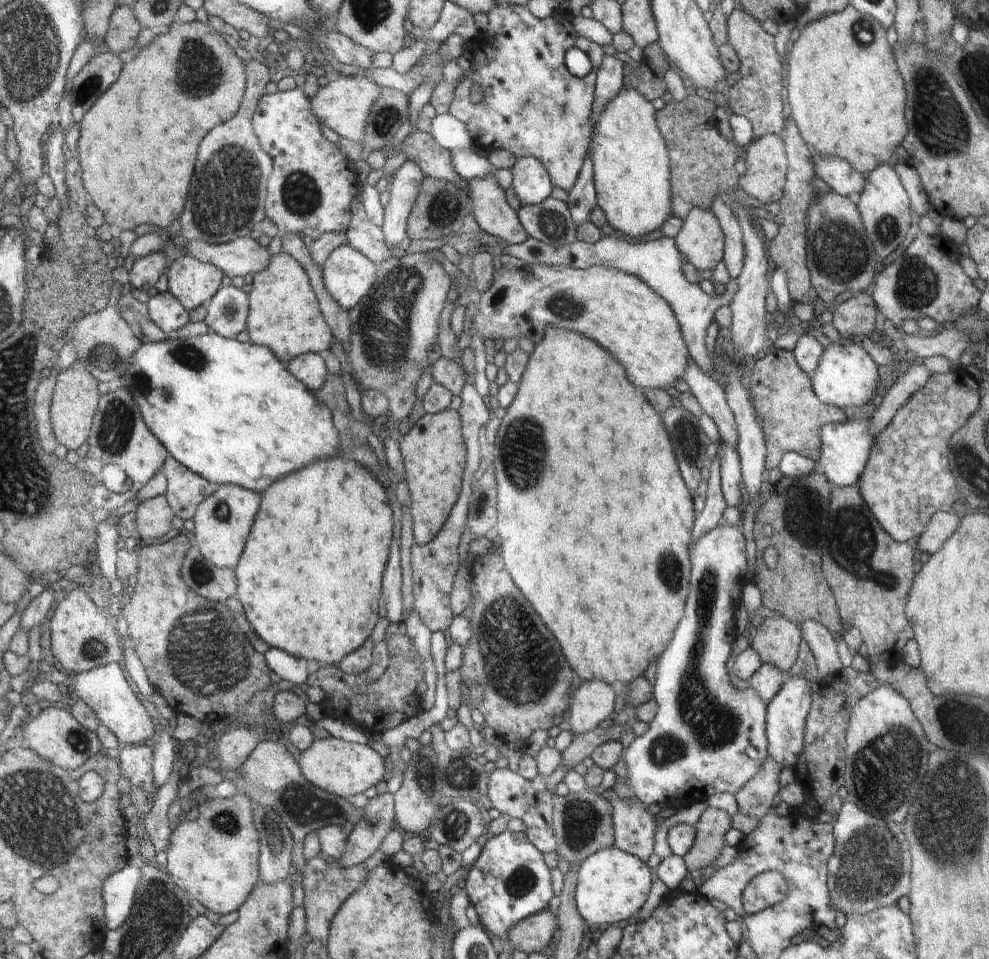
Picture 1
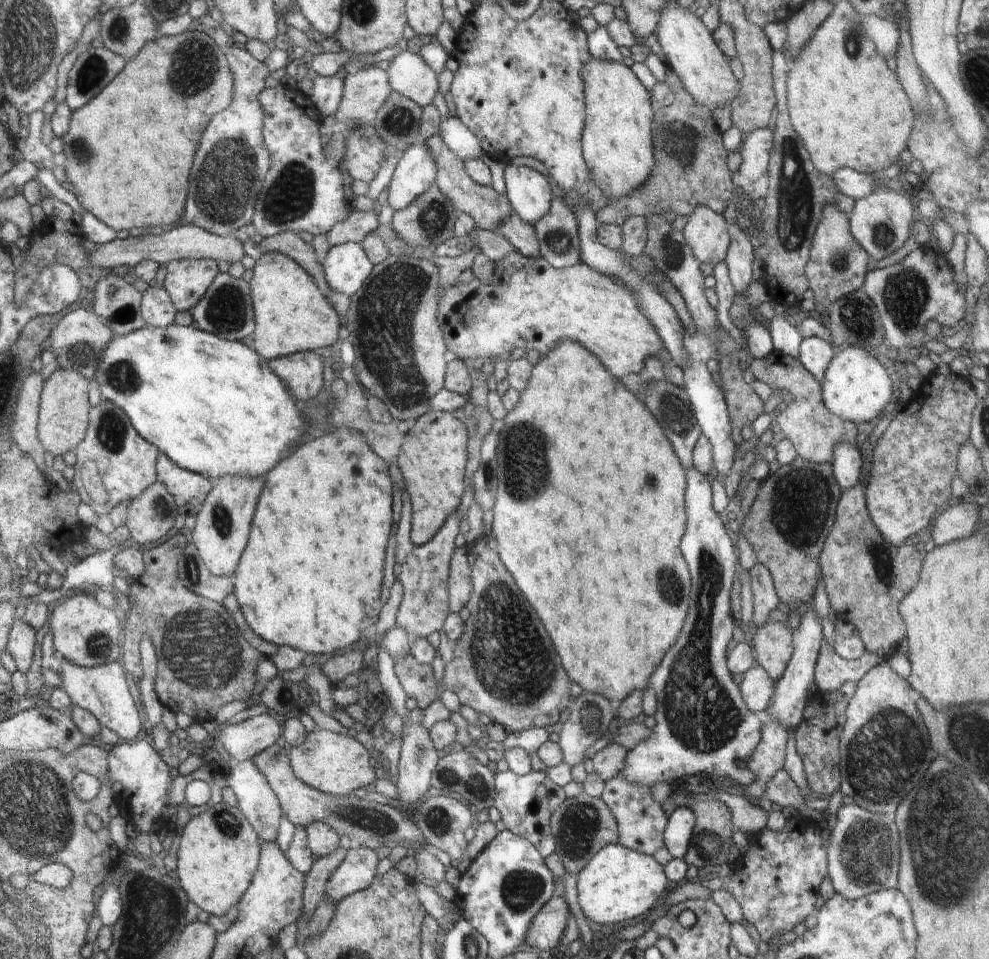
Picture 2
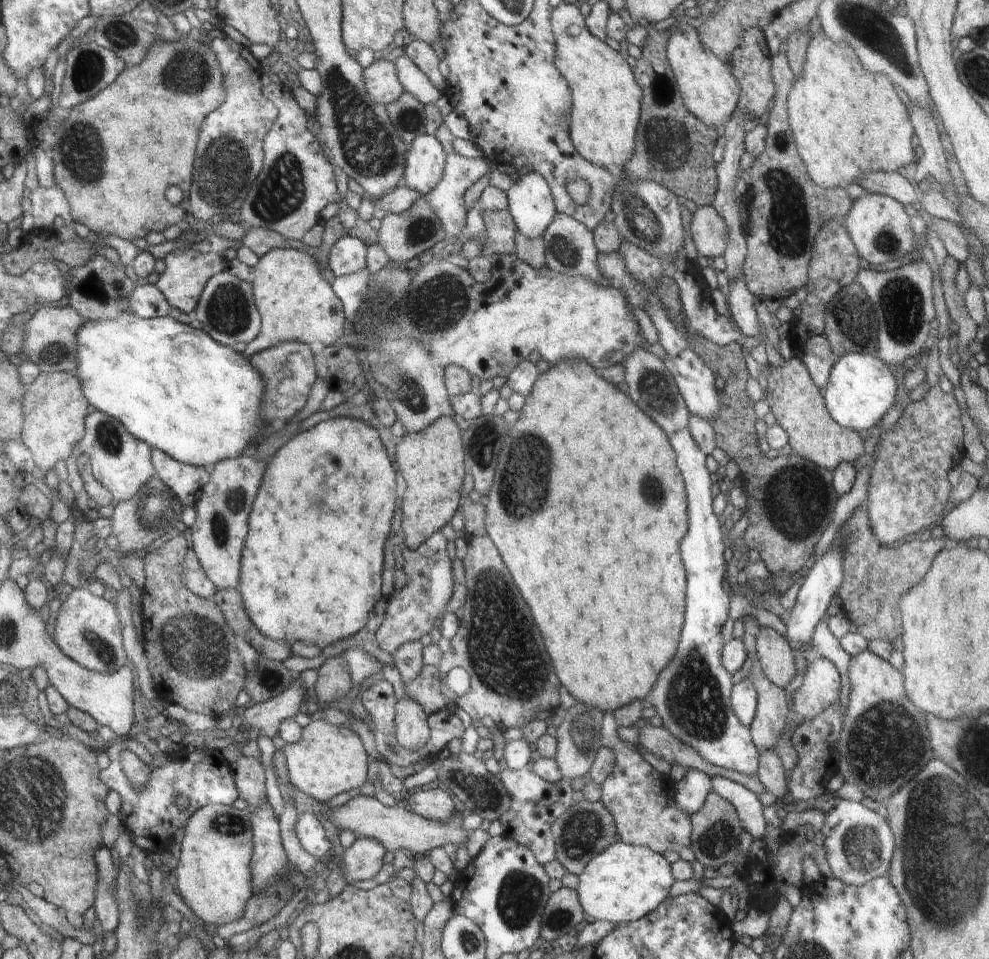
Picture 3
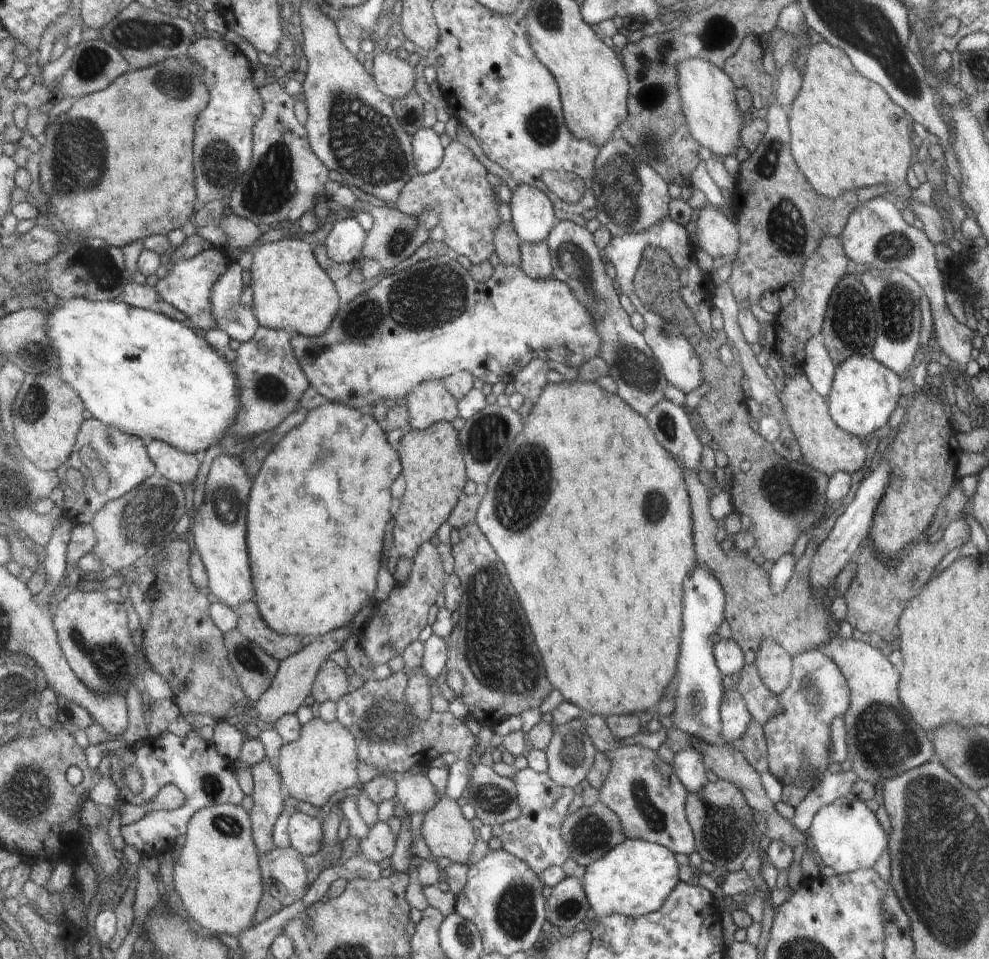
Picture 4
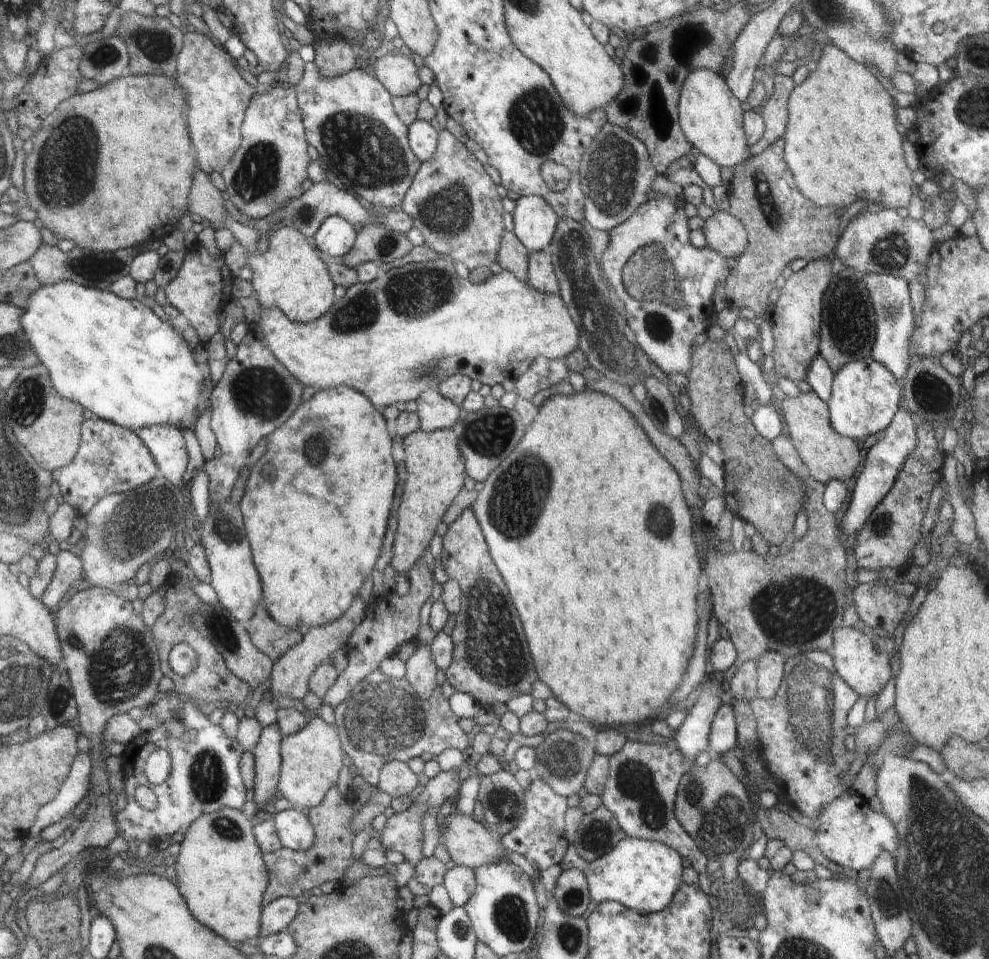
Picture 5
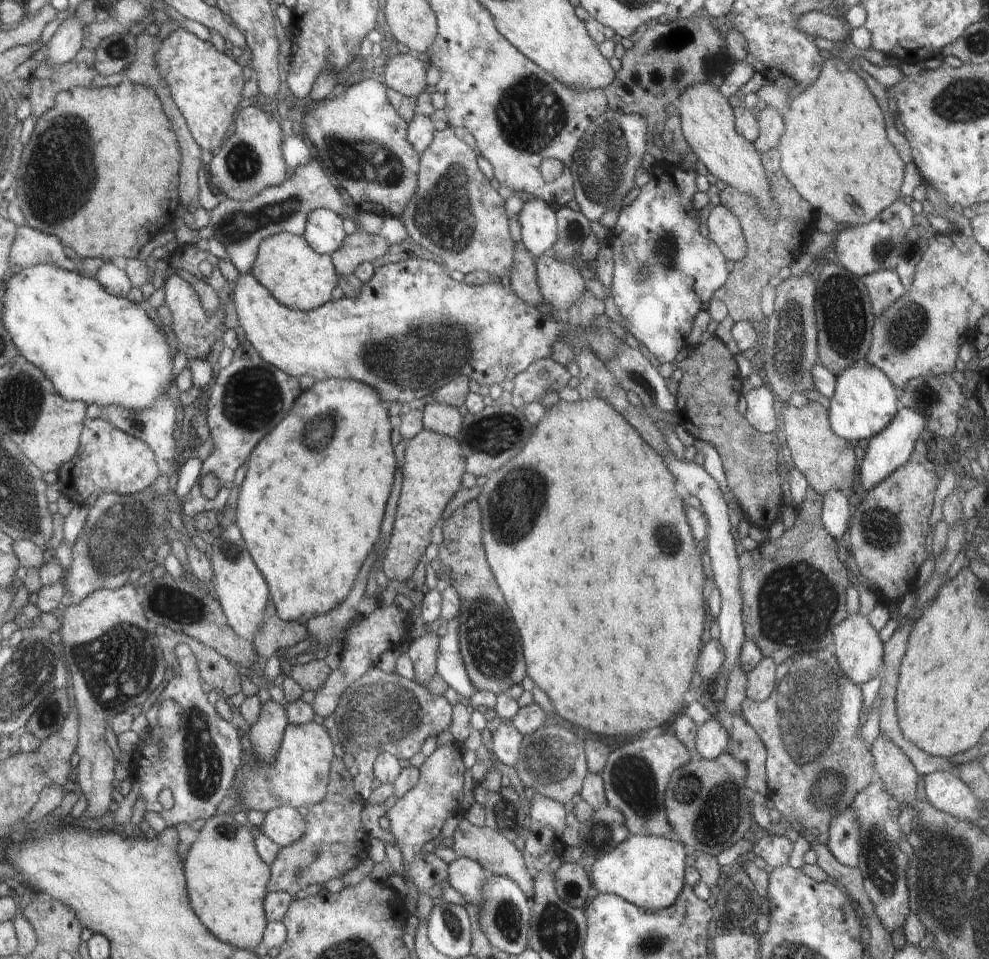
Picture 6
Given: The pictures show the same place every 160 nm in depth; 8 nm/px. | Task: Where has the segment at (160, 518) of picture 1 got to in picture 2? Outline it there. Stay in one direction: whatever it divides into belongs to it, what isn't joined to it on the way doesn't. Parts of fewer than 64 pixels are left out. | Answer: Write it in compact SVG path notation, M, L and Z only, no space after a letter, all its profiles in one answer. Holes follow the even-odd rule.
M153 482L144 493L132 499L128 508L126 526L130 530L130 543L139 546L166 538L178 522L174 497L162 482Z

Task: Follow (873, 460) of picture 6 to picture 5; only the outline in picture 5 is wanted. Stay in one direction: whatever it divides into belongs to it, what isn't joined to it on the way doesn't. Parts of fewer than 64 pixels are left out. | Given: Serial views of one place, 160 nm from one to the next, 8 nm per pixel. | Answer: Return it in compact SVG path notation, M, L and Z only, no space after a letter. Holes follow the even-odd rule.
M903 407L898 411L896 417L893 418L893 425L889 426L889 429L884 432L884 438L867 451L867 461L862 467L862 472L859 472L852 492L852 500L850 500L850 505L838 525L843 539L848 538L846 535L856 538L857 534L864 528L864 524L871 517L872 511L890 492L898 473L902 470L905 460L914 450L916 443L915 424L910 414Z

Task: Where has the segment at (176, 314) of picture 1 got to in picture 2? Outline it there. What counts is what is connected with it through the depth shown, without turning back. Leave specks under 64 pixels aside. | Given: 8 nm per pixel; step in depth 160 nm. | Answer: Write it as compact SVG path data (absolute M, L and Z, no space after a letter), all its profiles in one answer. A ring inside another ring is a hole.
M148 287L141 300L141 315L148 327L163 327L174 323L177 308L164 287Z

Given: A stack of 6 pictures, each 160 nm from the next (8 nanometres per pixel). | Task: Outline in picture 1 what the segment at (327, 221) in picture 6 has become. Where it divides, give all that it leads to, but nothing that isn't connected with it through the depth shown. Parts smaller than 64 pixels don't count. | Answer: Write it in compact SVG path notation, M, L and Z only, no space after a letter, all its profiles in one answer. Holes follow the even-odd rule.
M348 244L334 249L322 267L323 287L346 312L369 294L377 276L372 260Z

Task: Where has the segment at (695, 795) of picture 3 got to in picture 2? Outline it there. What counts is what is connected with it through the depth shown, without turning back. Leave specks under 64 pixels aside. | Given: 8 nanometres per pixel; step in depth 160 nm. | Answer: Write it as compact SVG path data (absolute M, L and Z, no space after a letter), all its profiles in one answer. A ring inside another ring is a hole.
M678 806L668 820L668 828L665 829L665 844L673 858L684 858L692 838L695 827L694 813L684 806Z

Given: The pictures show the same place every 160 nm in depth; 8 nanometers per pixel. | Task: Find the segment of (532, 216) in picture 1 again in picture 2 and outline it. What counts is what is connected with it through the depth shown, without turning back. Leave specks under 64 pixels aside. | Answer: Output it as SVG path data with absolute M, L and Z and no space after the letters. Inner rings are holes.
M562 196L554 197L548 214L534 227L540 240L538 256L558 268L580 262L580 223Z

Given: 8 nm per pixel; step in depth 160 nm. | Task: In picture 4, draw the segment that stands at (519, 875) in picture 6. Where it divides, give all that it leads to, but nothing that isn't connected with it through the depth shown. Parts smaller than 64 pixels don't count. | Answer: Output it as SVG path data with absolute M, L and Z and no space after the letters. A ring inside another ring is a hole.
M445 793L439 798L434 808L424 814L421 833L433 858L437 859L442 858L442 856L447 856L453 863L466 865L469 862L472 849L478 837L476 837L474 833L475 829L472 827L472 823L467 818L464 818L460 803L461 802L456 802L454 799L451 799Z

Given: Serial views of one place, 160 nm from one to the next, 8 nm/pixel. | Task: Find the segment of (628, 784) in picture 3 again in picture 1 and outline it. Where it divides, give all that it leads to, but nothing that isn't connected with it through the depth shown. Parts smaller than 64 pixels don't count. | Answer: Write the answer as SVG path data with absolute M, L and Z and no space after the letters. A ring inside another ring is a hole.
M607 789L601 795L610 801L613 808L615 847L647 864L653 853L655 818L648 809L622 801L614 790Z

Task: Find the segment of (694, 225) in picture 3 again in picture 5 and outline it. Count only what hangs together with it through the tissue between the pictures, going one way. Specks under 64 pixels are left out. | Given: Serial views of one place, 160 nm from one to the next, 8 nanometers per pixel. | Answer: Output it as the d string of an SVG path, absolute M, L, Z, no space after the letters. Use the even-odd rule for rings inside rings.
M714 210L712 216L701 221L706 244L725 259L740 257L748 244L748 228L741 219L729 212Z

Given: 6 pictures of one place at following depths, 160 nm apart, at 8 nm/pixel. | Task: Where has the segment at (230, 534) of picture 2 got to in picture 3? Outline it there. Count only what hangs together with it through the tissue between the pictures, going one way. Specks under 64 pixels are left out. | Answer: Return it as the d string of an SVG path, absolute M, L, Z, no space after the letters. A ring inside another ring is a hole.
M253 455L240 456L217 462L210 470L209 484L205 486L196 509L196 522L190 528L191 546L208 578L217 590L237 588L241 580L241 556L249 529L249 516L258 489L264 482L268 463Z

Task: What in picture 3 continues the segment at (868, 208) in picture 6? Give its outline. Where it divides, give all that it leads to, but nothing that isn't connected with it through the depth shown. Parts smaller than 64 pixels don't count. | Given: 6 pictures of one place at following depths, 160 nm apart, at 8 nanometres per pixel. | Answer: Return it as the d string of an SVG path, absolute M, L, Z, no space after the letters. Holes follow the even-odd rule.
M824 32L811 35L809 45L807 46L807 59L804 63L801 77L797 78L793 90L788 96L788 115L789 125L793 129L793 138L797 143L797 150L807 166L810 178L812 178L819 187L824 187L829 190L832 188L833 193L837 192L838 186L844 187L850 183L857 184L857 180L861 177L861 174L865 172L884 171L887 173L896 173L898 168L913 164L915 156L915 132L909 117L907 102L902 97L902 94L894 88L893 83L885 76L874 74L872 71L866 69L861 59L857 57L855 50L846 41L834 42ZM940 218L930 219L929 223L944 242L948 255L953 256L959 263L964 263L971 256L971 244L958 225Z

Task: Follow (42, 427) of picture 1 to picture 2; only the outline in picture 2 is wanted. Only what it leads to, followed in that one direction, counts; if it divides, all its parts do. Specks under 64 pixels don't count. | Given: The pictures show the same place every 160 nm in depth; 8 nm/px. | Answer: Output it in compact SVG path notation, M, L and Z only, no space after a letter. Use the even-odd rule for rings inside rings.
M32 372L23 380L15 407L15 419L11 426L11 435L15 443L22 452L34 458L40 470L45 468L45 448L38 440L39 410L44 384L45 380L40 372Z

